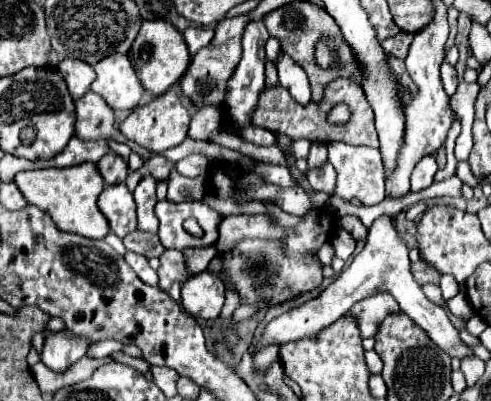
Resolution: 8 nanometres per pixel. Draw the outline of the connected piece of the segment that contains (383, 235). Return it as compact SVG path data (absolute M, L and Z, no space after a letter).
M381 216L373 222L373 226L369 228L369 236L367 236L367 244L365 248L353 258L353 262L349 264L349 268L345 268L319 296L307 300L305 304L297 306L297 308L291 308L289 312L277 316L275 320L271 320L259 342L255 344L255 352L259 352L261 348L265 346L271 346L271 344L287 344L287 342L295 342L295 340L301 340L301 338L309 338L317 334L317 330L323 330L327 328L329 324L333 324L337 318L341 318L343 314L349 312L349 308L371 296L373 292L391 292L393 298L399 302L401 310L419 326L427 332L427 336L441 348L445 350L451 358L467 358L467 356L473 356L473 350L459 338L459 330L449 322L445 310L437 304L433 304L431 300L427 300L427 296L423 294L421 286L415 282L413 274L409 272L409 256L407 256L407 248L403 244L403 240L399 238L397 234L397 228L395 228L395 222L391 216Z

